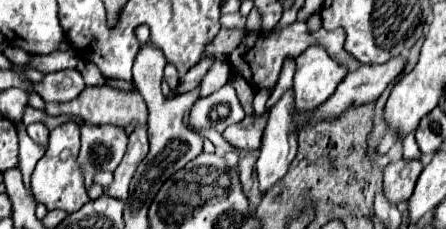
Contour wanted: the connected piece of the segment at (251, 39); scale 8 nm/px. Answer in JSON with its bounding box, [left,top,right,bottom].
[232,22,352,92]

